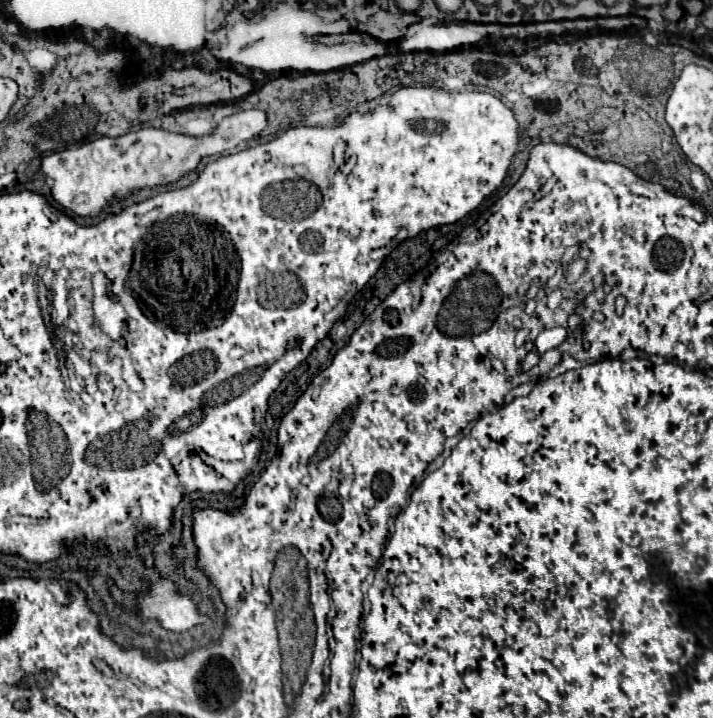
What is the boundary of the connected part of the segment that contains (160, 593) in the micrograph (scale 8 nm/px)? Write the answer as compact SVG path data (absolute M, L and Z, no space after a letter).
M164 578L158 584L152 584L152 594L146 594L138 600L144 618L158 618L166 630L188 630L200 622L204 616L196 610L190 596L180 596L176 586Z

